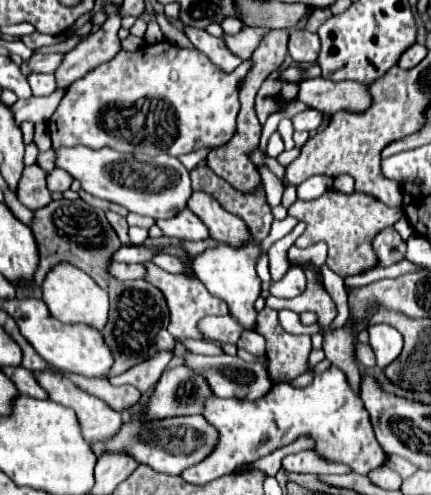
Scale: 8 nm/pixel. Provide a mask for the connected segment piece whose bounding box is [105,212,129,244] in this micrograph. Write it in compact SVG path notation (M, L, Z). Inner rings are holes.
M105 212L105 216L107 216L107 220L109 220L109 224L113 226L113 230L117 232L117 236L119 236L119 240L121 242L129 242L129 236L127 236L127 222L125 222L125 218L123 216L119 216L119 214L115 214L115 212Z

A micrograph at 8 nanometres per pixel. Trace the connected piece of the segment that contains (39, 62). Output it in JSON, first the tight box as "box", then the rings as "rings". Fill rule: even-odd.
{"box":[21,54,65,76],"rings":[[[35,54],[27,64],[21,66],[23,74],[27,76],[29,70],[41,70],[41,72],[55,72],[61,64],[65,54]]]}

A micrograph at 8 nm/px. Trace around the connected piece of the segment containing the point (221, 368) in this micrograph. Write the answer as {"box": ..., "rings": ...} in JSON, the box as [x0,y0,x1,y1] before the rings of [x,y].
{"box":[183,354,271,400],"rings":[[[183,354],[183,364],[191,368],[195,374],[203,376],[211,388],[211,392],[219,398],[245,398],[257,400],[271,390],[271,380],[263,362],[245,362],[239,356],[197,356],[197,354]]]}

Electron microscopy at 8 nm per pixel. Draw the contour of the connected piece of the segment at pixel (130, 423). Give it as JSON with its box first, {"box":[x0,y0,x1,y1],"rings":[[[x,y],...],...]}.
{"box":[91,414,217,474],"rings":[[[133,414],[127,422],[121,424],[117,434],[105,442],[93,442],[91,450],[97,458],[103,454],[125,454],[131,456],[137,464],[145,464],[157,472],[181,474],[185,468],[201,462],[217,442],[217,432],[213,426],[199,416],[173,416],[173,418],[143,418]]]}

